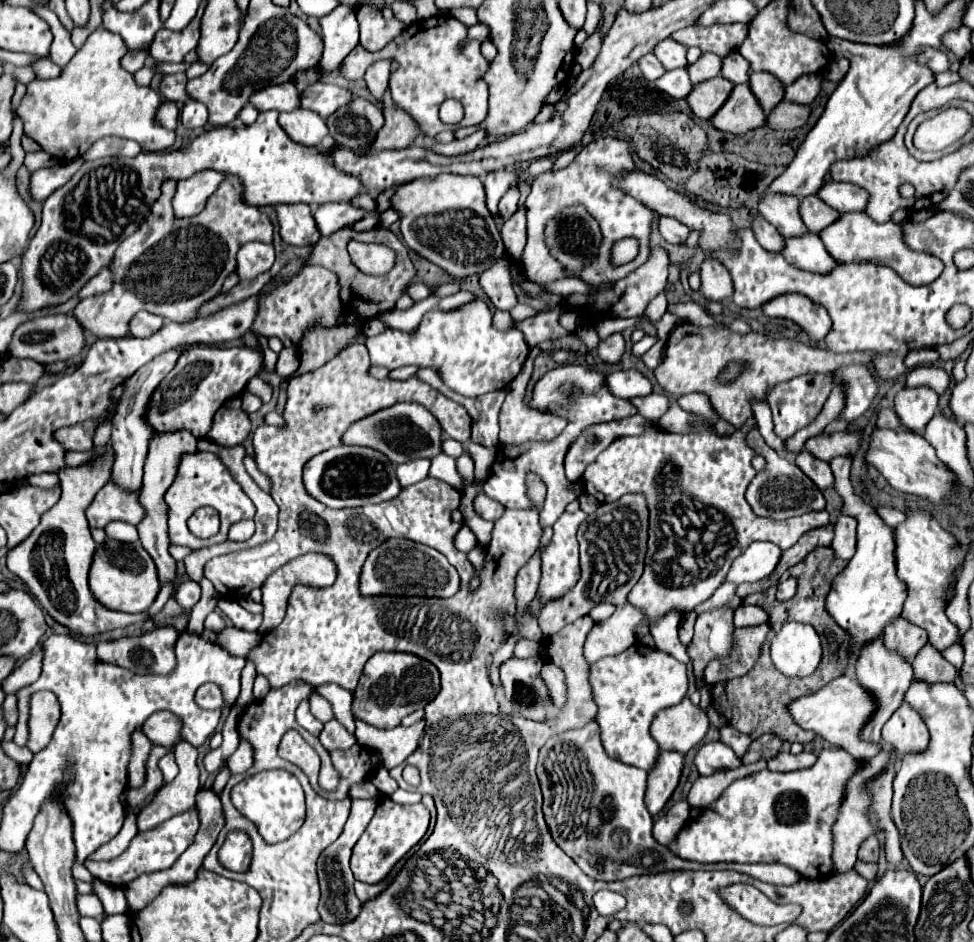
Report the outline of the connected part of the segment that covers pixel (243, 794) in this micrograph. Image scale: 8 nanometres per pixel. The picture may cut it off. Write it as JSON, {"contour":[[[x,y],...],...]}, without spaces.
{"contour":[[[284,769],[260,771],[256,775],[246,777],[231,790],[231,800],[234,807],[258,827],[258,832],[268,843],[280,843],[288,839],[300,829],[306,817],[304,791],[298,779]]]}

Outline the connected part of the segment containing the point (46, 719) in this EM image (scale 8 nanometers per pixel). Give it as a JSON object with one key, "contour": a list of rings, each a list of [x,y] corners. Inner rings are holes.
{"contour":[[[36,691],[30,697],[30,719],[28,719],[28,743],[26,747],[36,754],[44,749],[60,721],[60,705],[54,693]]]}

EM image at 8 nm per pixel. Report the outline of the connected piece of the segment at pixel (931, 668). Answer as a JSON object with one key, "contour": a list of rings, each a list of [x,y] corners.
{"contour":[[[930,643],[924,645],[924,649],[920,649],[920,653],[912,661],[912,667],[914,681],[952,683],[956,679],[956,667],[950,665]]]}

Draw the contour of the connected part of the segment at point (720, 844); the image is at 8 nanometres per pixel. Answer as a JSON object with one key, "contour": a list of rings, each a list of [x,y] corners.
{"contour":[[[824,749],[820,759],[812,769],[790,771],[790,773],[772,773],[762,769],[752,773],[752,777],[742,777],[734,781],[730,789],[724,791],[712,805],[702,807],[700,815],[690,821],[676,839],[668,845],[672,853],[684,857],[688,861],[698,863],[720,863],[720,861],[736,861],[736,863],[784,863],[796,869],[806,879],[828,877],[832,871],[832,823],[836,819],[840,801],[844,797],[848,777],[858,769],[858,761],[842,749]]]}

